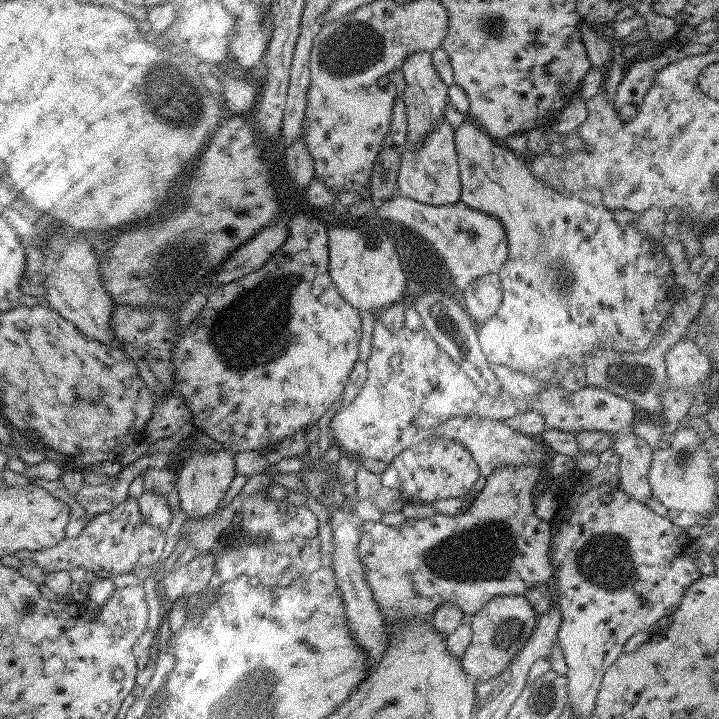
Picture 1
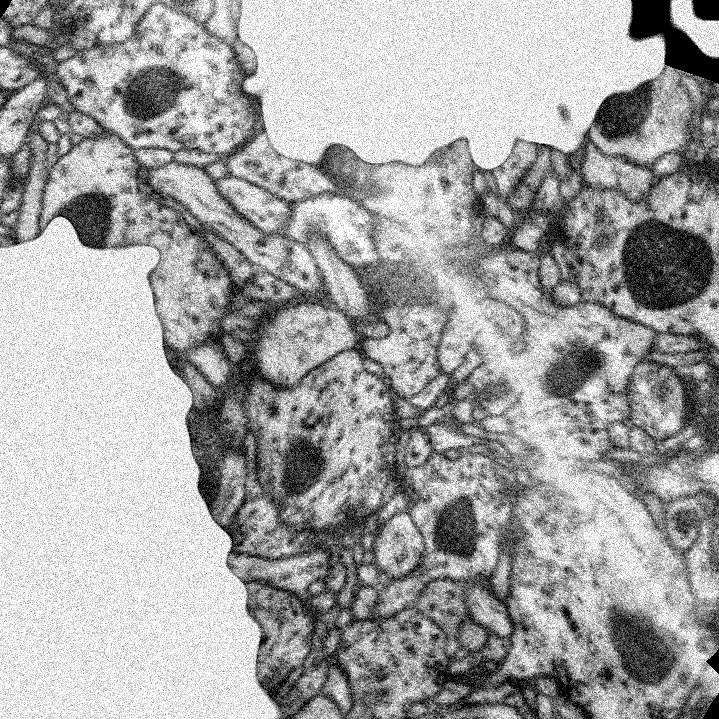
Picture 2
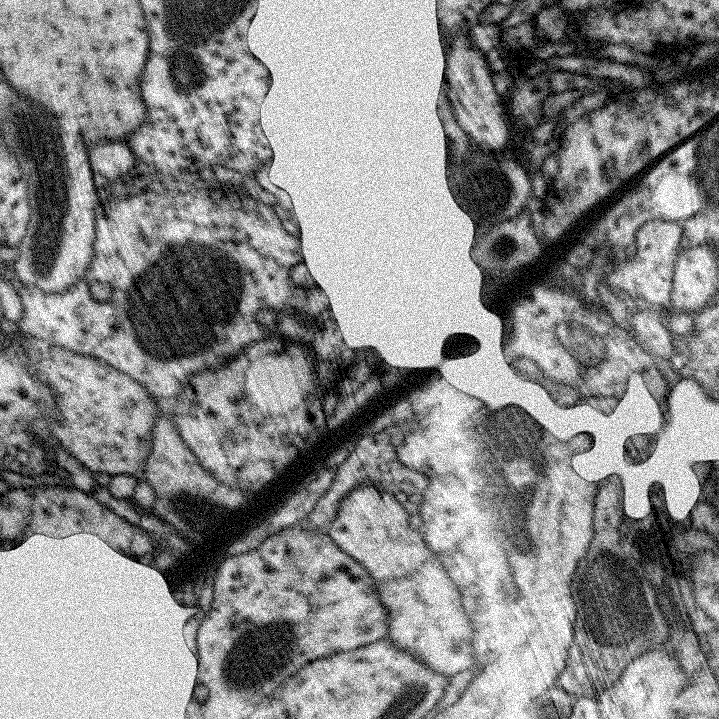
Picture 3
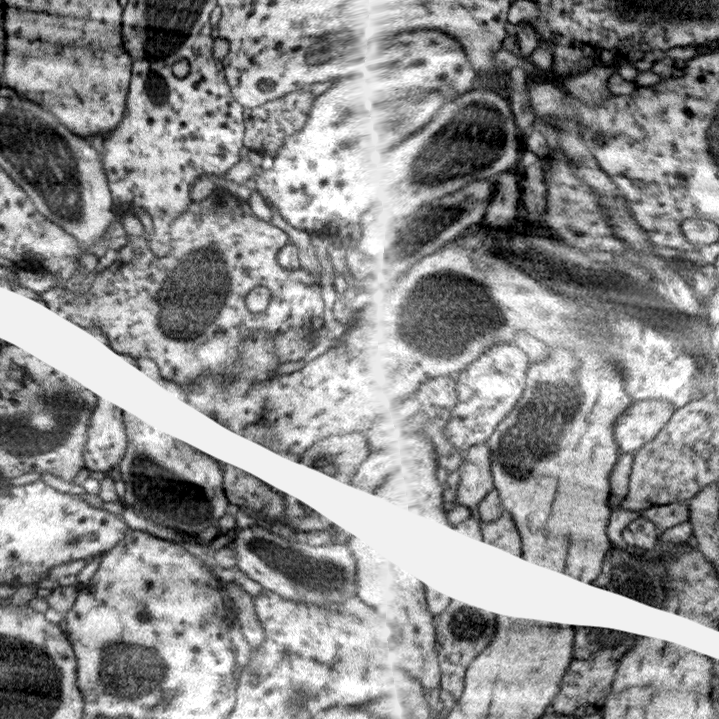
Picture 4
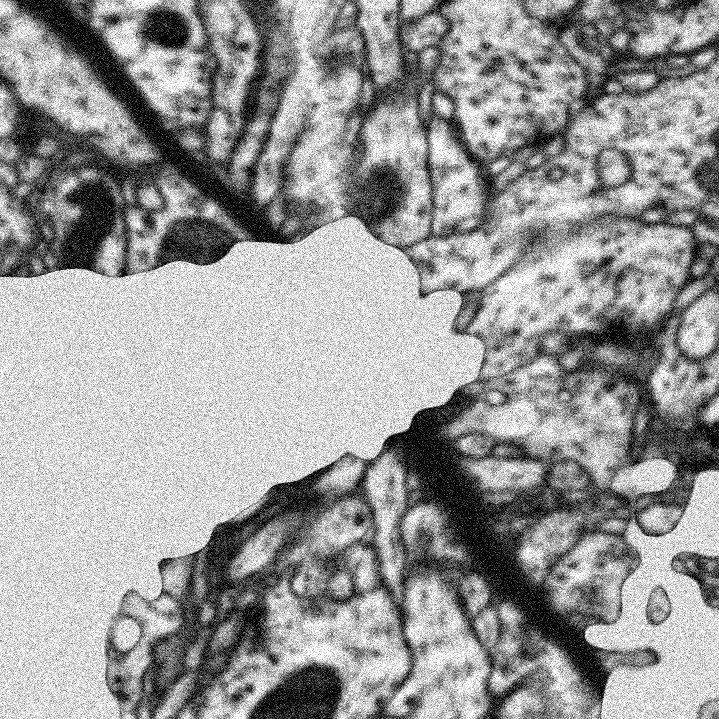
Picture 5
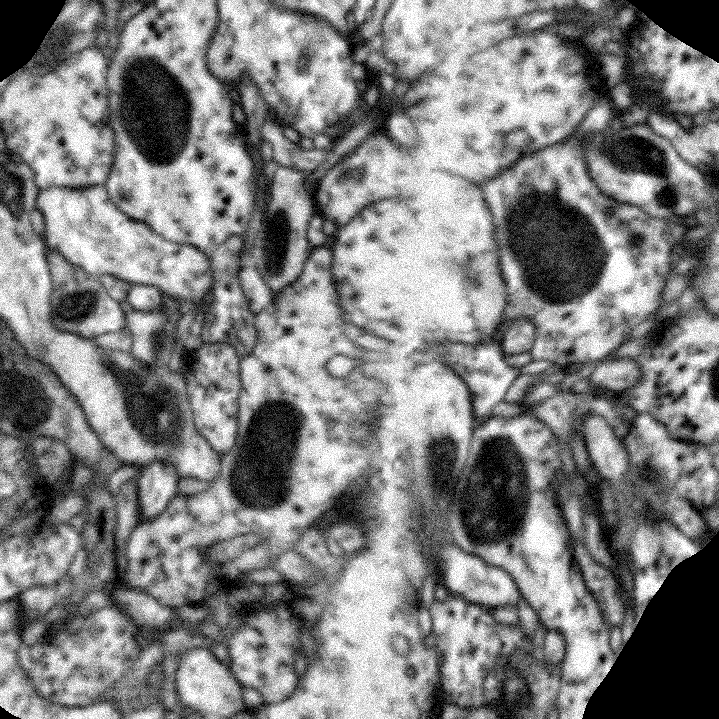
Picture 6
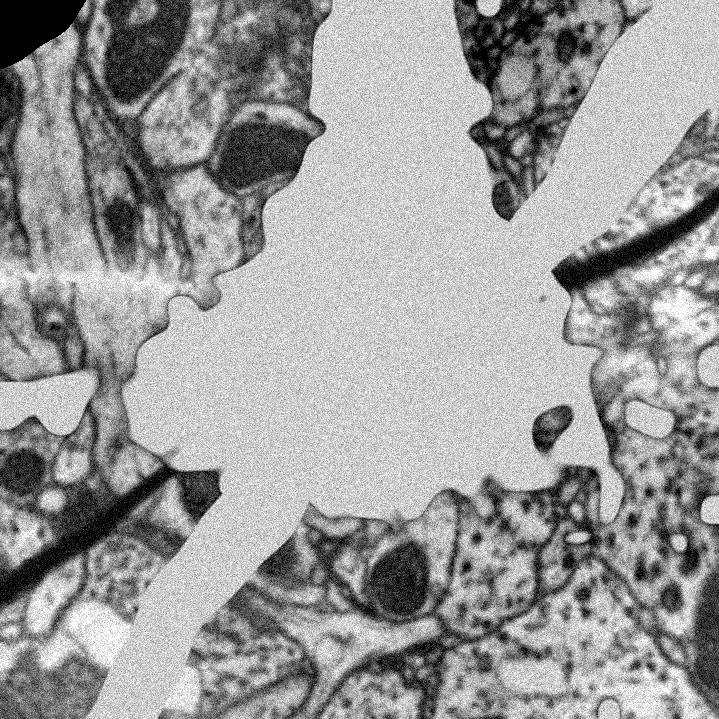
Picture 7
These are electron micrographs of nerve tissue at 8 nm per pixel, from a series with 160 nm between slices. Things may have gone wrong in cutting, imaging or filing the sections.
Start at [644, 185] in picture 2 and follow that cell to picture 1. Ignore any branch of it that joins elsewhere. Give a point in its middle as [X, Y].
[593, 410]

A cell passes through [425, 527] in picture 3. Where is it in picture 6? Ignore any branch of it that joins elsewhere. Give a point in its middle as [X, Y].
[146, 298]

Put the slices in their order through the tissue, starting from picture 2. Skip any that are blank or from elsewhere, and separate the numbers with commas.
2, 1, 5, 6, 3, 4, 7

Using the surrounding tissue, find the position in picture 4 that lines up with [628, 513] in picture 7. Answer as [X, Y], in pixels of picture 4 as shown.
[205, 120]

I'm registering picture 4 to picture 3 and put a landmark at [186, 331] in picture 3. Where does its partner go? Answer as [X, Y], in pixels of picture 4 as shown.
[192, 318]

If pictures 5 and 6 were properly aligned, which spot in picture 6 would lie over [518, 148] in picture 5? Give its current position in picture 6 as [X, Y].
[439, 631]

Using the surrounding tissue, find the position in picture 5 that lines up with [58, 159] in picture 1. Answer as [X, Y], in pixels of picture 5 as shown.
[79, 114]

